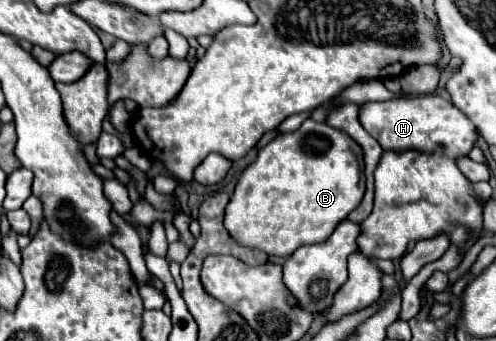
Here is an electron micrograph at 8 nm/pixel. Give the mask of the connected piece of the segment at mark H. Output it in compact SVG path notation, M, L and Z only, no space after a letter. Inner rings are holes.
M437 94L367 102L361 106L361 124L383 146L383 150L417 150L423 154L443 154L449 160L467 156L479 138L477 126L457 106Z

